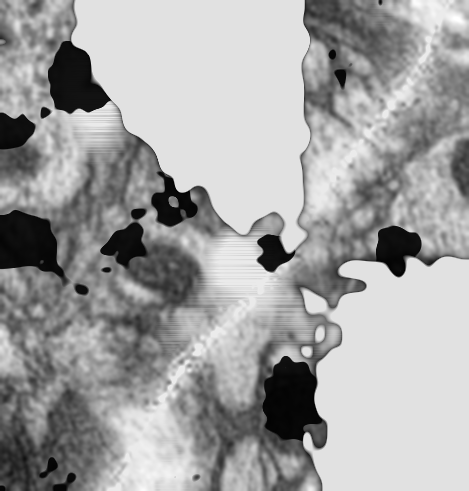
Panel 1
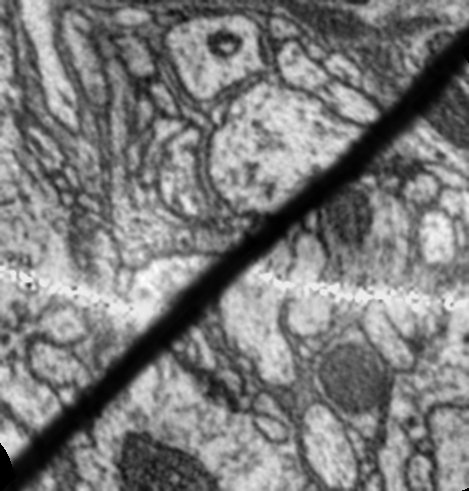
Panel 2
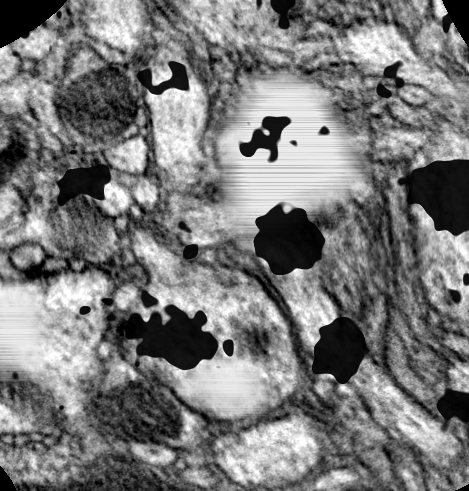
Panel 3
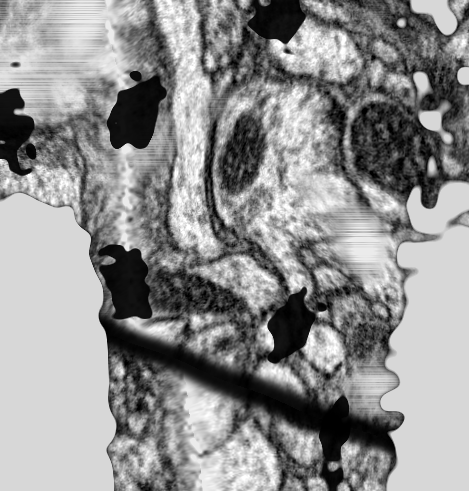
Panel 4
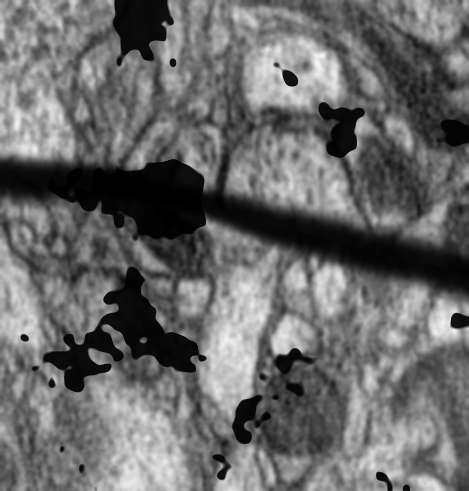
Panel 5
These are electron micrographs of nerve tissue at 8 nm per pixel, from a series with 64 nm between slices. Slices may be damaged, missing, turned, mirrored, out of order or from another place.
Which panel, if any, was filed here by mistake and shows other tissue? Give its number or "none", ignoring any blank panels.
none

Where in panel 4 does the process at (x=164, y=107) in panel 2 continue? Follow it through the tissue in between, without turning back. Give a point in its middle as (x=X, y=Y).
(x=222, y=81)

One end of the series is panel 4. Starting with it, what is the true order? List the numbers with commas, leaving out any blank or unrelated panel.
4, 3, 5, 1, 2

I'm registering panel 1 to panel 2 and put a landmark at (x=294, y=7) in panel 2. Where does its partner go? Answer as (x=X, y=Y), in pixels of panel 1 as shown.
(x=373, y=44)

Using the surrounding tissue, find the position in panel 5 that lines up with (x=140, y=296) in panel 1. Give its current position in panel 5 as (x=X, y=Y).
(x=147, y=260)

